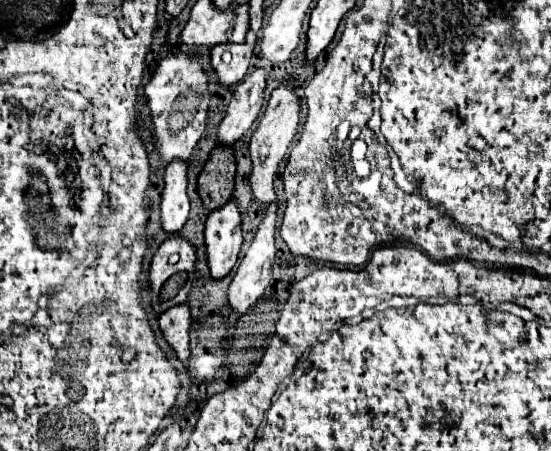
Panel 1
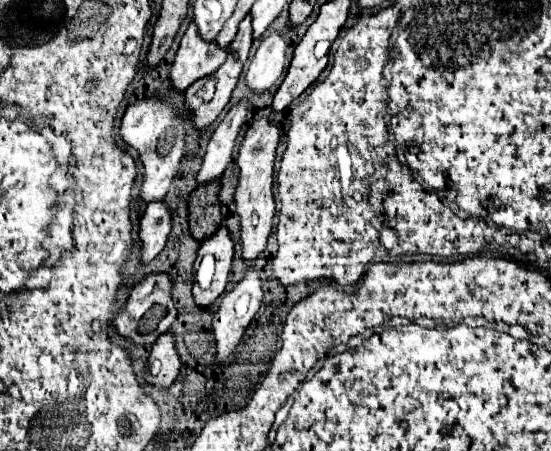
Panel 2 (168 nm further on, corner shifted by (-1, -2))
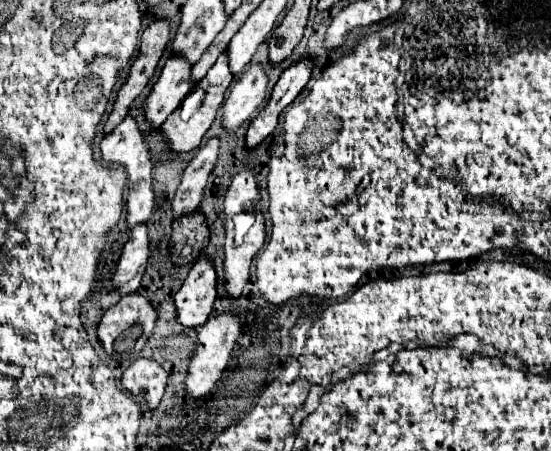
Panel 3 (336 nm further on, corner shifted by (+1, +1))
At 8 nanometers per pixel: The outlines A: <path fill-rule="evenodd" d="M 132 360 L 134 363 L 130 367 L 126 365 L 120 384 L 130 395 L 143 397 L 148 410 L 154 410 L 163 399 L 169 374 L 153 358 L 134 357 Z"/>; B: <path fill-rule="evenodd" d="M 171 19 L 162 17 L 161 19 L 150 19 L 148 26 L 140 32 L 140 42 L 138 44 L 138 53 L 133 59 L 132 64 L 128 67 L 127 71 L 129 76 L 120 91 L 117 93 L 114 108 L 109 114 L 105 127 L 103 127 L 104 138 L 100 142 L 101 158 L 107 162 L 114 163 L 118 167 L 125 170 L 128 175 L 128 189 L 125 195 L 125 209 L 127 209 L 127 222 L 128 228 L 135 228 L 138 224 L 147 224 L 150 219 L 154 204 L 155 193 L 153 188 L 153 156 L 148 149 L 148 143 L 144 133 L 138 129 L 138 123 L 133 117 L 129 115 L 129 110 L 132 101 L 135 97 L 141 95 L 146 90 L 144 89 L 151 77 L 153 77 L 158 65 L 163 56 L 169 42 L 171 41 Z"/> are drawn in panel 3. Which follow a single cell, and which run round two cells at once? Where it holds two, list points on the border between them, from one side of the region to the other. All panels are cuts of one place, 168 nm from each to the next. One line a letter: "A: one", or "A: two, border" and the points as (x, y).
A: one
B: two, border (128, 114), (112, 130), (104, 134)

